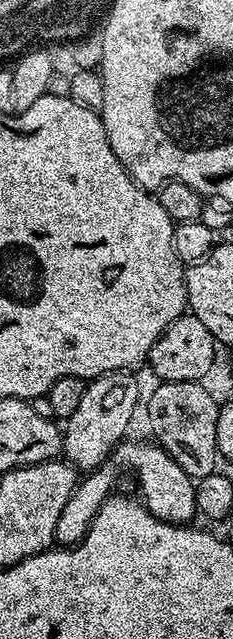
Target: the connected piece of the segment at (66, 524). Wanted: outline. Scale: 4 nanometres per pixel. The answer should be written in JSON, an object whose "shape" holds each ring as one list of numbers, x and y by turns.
{"shape":[[128,438,117,444,115,451,111,454,110,461,104,461,99,467,89,471,85,475,87,477,85,479,83,477,77,483,57,521,57,529,55,530,55,543,57,545,75,547,89,532,98,510,113,491,112,463,122,468,130,466,134,470,140,484,142,492,140,496,145,508,160,521,183,525,193,521,191,519,195,518,197,511,196,485,192,476,186,474,158,444,150,440,149,442,140,442,132,439]]}

